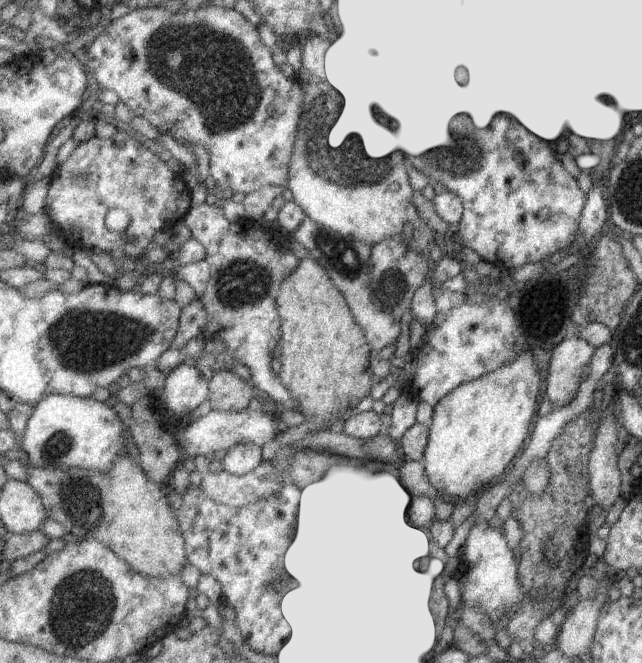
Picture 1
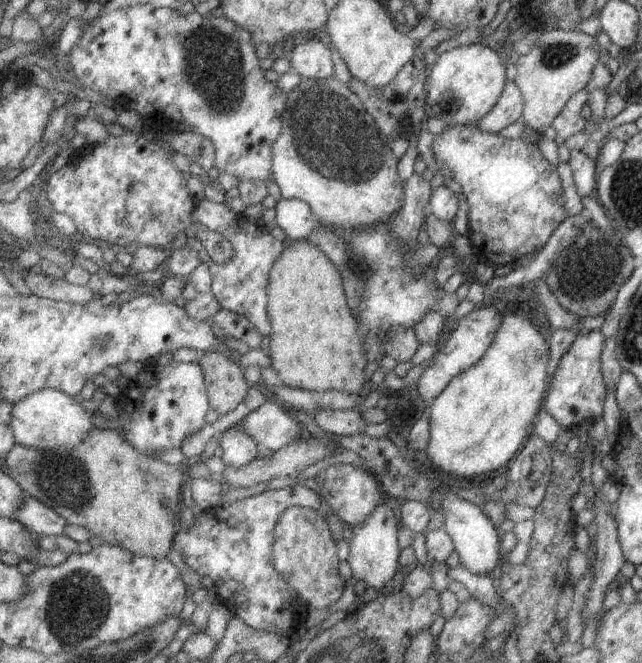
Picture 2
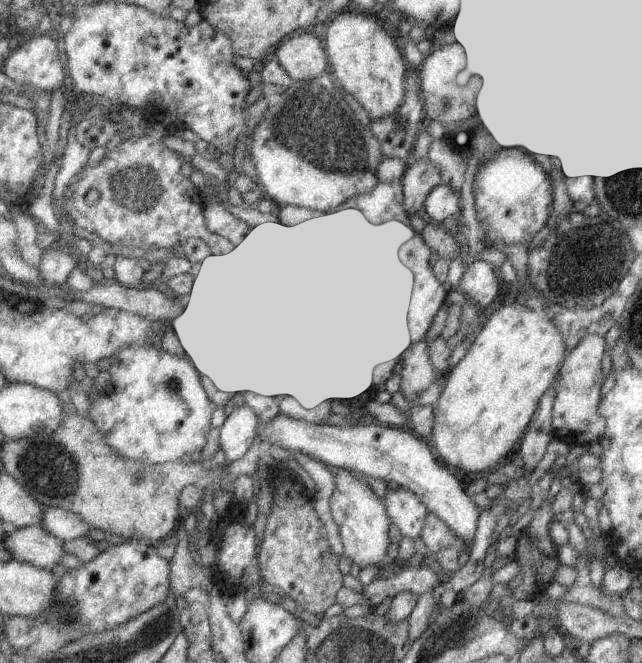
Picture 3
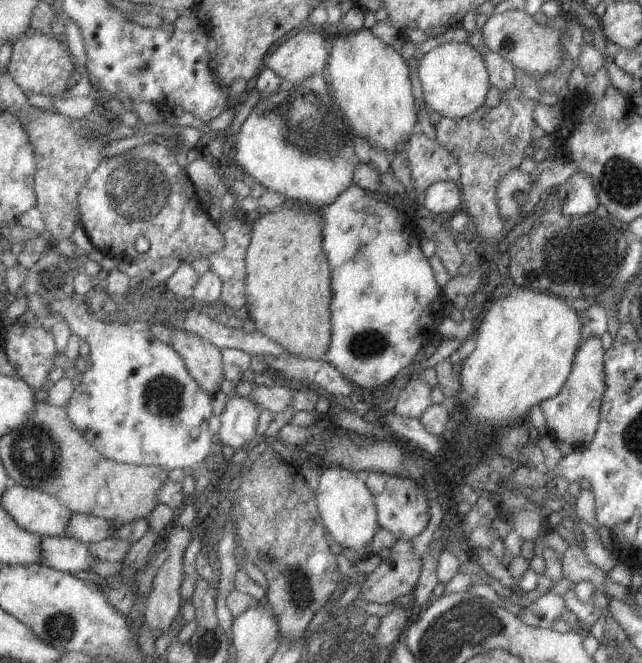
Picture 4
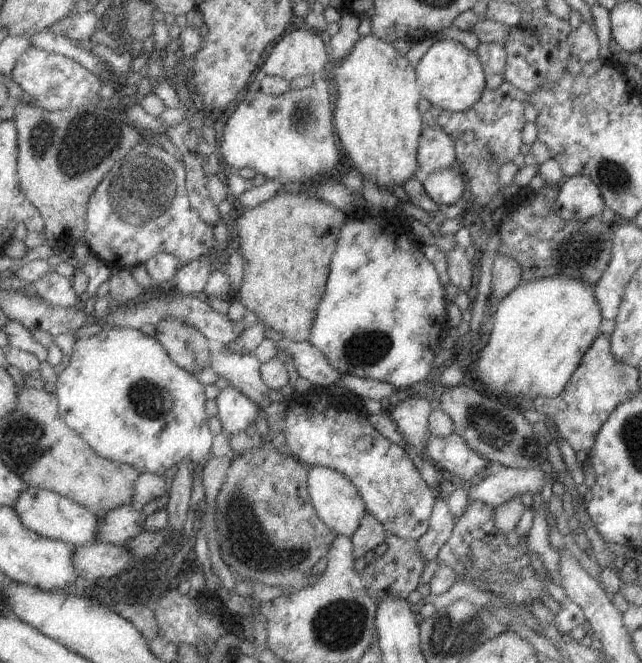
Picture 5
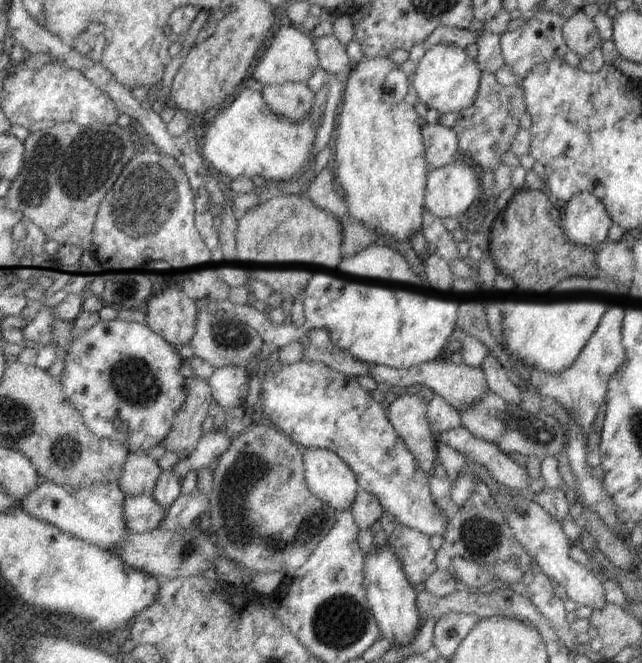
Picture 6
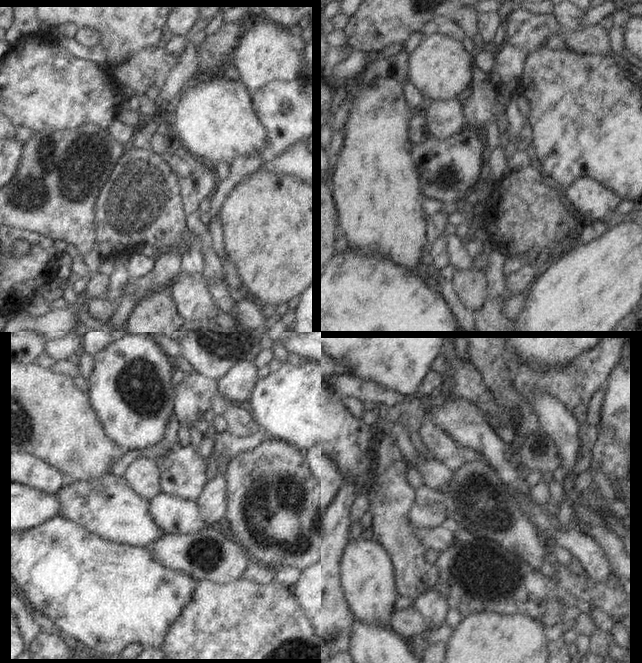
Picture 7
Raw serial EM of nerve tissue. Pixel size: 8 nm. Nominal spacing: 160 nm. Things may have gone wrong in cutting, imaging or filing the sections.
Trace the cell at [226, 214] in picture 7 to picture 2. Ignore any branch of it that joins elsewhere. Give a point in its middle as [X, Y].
[314, 344]

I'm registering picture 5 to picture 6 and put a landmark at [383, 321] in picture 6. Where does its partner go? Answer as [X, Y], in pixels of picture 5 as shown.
[383, 339]

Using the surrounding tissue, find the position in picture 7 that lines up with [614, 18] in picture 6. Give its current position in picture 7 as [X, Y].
[613, 12]

